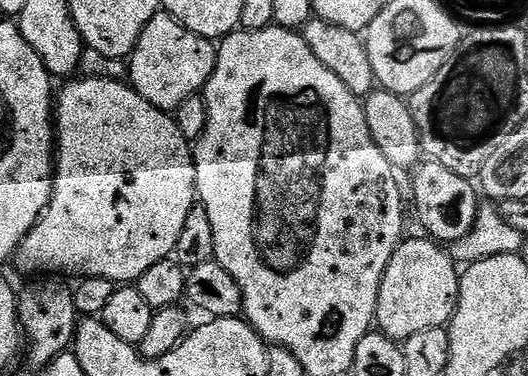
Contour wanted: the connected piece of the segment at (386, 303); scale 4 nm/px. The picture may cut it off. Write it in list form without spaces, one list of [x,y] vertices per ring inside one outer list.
[[[408,238],[396,247],[382,278],[374,324],[397,342],[408,340],[410,334],[418,334],[418,330],[445,327],[460,300],[461,273],[451,255],[439,243],[423,239]]]

